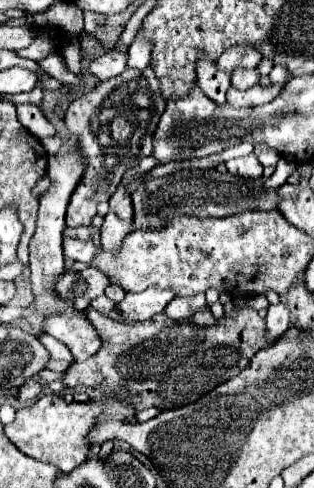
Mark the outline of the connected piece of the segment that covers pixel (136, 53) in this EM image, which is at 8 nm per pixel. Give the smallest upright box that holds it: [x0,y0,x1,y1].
[129,38,151,68]

